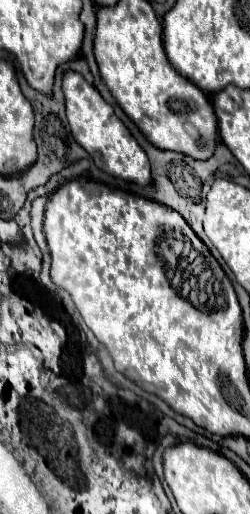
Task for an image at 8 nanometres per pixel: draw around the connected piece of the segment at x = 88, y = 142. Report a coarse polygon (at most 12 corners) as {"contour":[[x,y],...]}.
{"contour":[[78,72],[62,92],[72,136],[116,178],[150,184],[150,164],[114,108]]}

